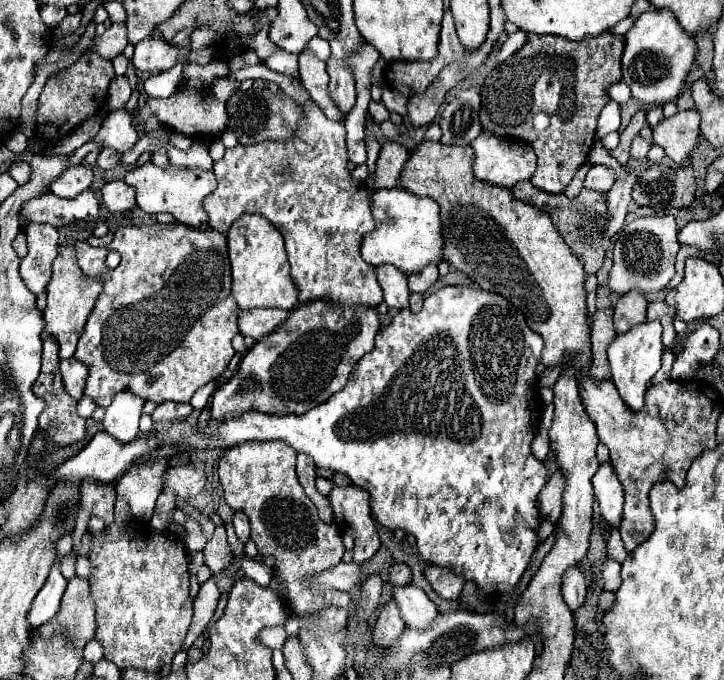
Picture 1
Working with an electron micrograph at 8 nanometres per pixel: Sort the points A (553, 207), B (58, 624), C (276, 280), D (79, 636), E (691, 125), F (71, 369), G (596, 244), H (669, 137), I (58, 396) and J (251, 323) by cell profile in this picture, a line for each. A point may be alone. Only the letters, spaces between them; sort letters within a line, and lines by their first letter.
A G
B D
C
E H
F
I
J

